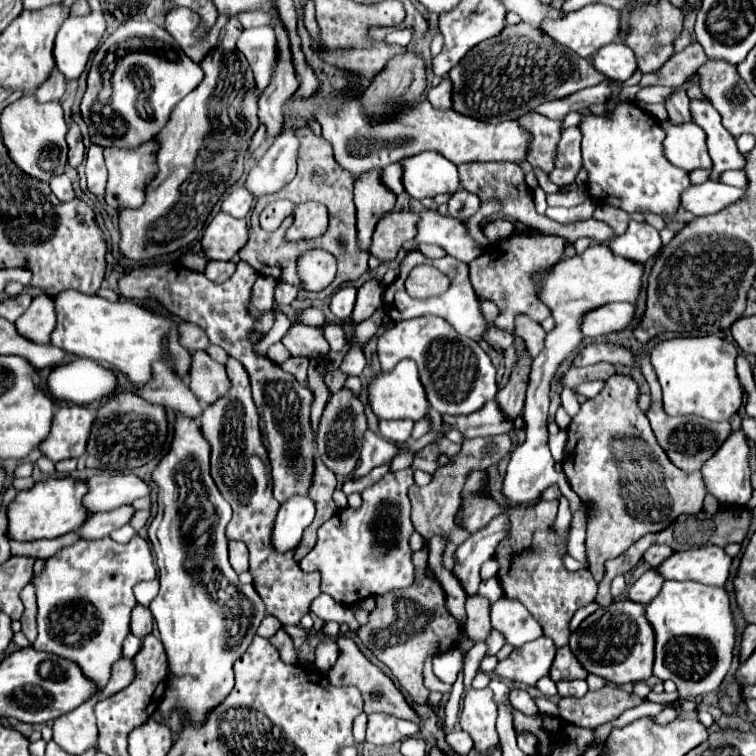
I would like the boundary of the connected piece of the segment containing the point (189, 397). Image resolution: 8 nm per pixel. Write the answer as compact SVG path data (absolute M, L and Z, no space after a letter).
M156 364L156 376L152 376L152 384L144 384L138 394L144 396L148 402L162 404L174 412L180 412L192 420L202 416L202 406L192 394L192 390L172 372L170 364Z

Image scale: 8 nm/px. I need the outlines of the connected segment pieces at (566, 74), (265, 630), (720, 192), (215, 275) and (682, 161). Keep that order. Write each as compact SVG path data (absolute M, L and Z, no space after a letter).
M520 22L506 26L492 40L476 44L476 48L472 48L468 56L448 72L448 78L454 86L452 108L456 112L498 124L500 120L518 120L546 100L560 100L576 90L596 86L606 76L598 72L590 60L560 46L556 40L540 32L540 28Z
M266 616L266 618L262 620L262 624L258 626L258 634L264 636L264 638L270 638L272 634L278 632L276 628L280 628L280 624L276 624L276 618L274 618L274 616Z
M708 180L700 186L690 186L682 196L682 206L696 216L706 216L716 214L722 208L738 202L742 196L744 196L742 188Z
M208 260L208 266L206 266L206 276L214 282L214 284L222 284L226 282L236 270L236 264L234 262L218 262L218 260Z
M666 120L662 124L666 132L664 140L664 154L668 160L682 168L682 170L698 170L698 168L712 168L712 158L706 146L706 134L698 124L684 124L676 126Z

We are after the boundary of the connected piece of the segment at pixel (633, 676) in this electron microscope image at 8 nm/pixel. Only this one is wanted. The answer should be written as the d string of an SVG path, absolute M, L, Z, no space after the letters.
M622 598L596 610L570 636L570 650L590 674L598 674L612 684L642 682L652 676L654 664L654 630L646 620L646 608Z

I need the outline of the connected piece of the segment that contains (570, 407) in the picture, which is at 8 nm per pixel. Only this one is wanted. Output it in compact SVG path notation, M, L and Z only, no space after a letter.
M564 388L564 390L562 390L562 406L566 408L566 412L568 412L570 416L574 416L574 414L578 412L580 402L578 402L578 392L576 392L576 388Z

